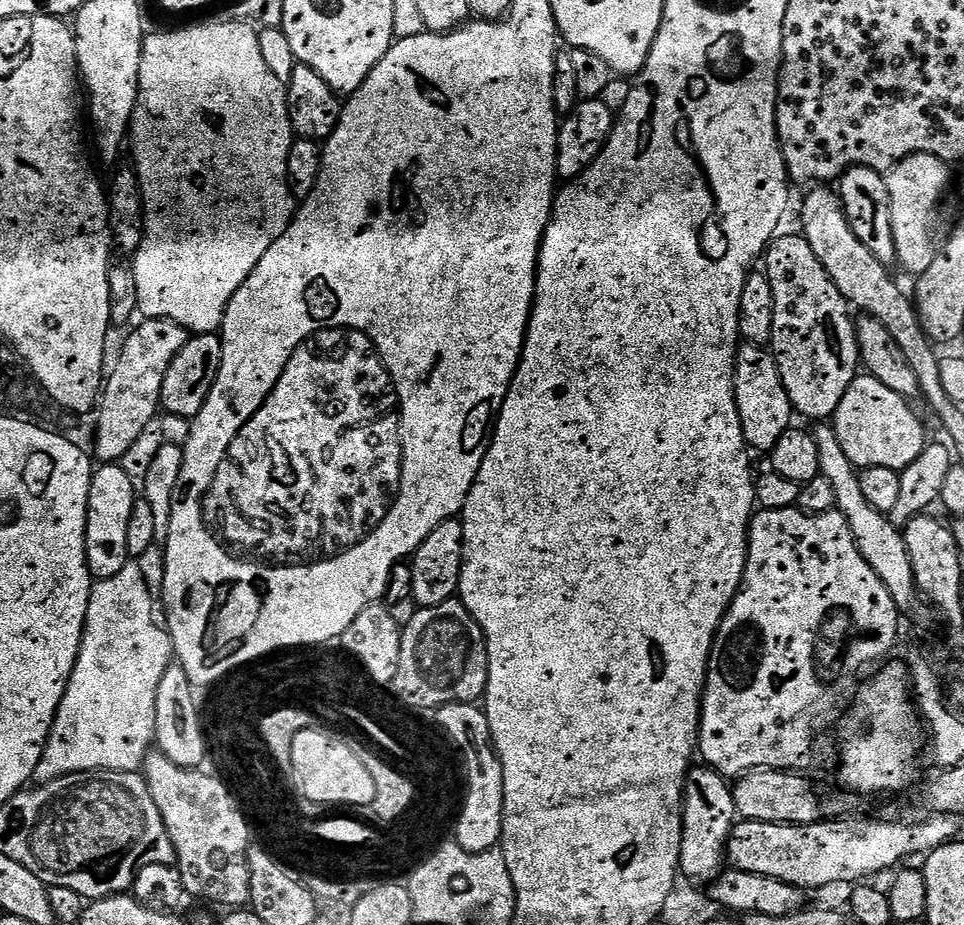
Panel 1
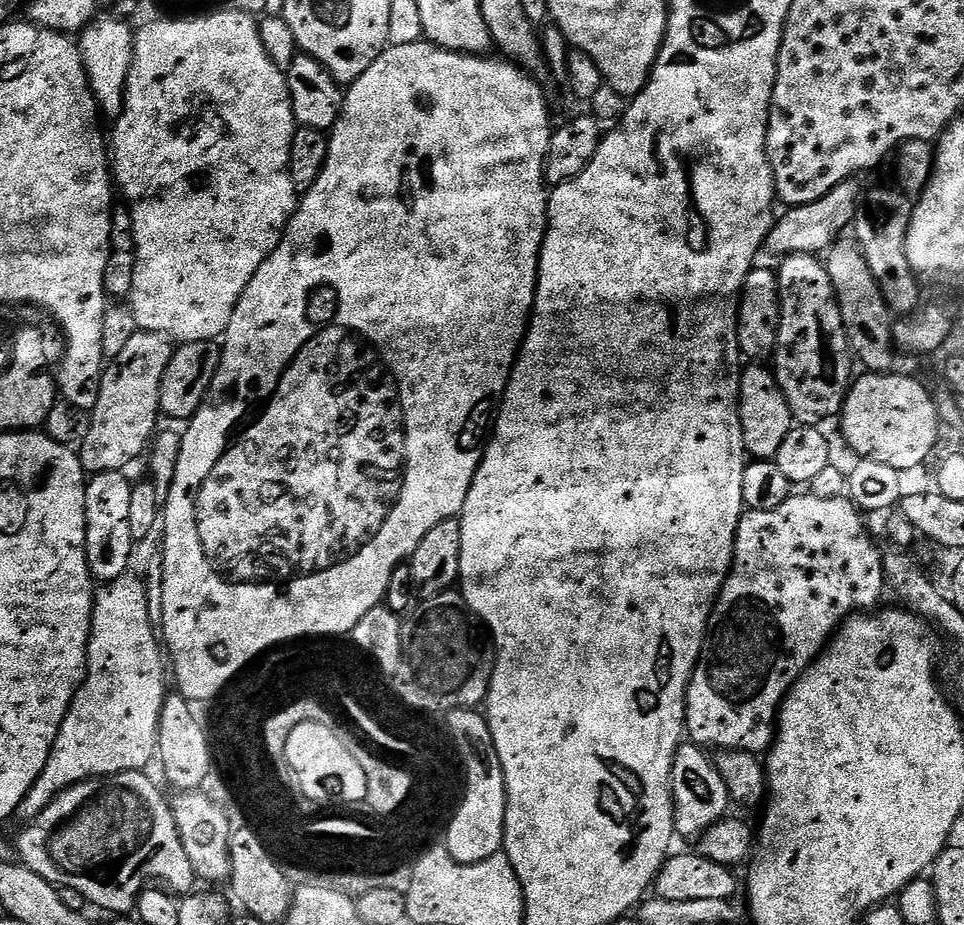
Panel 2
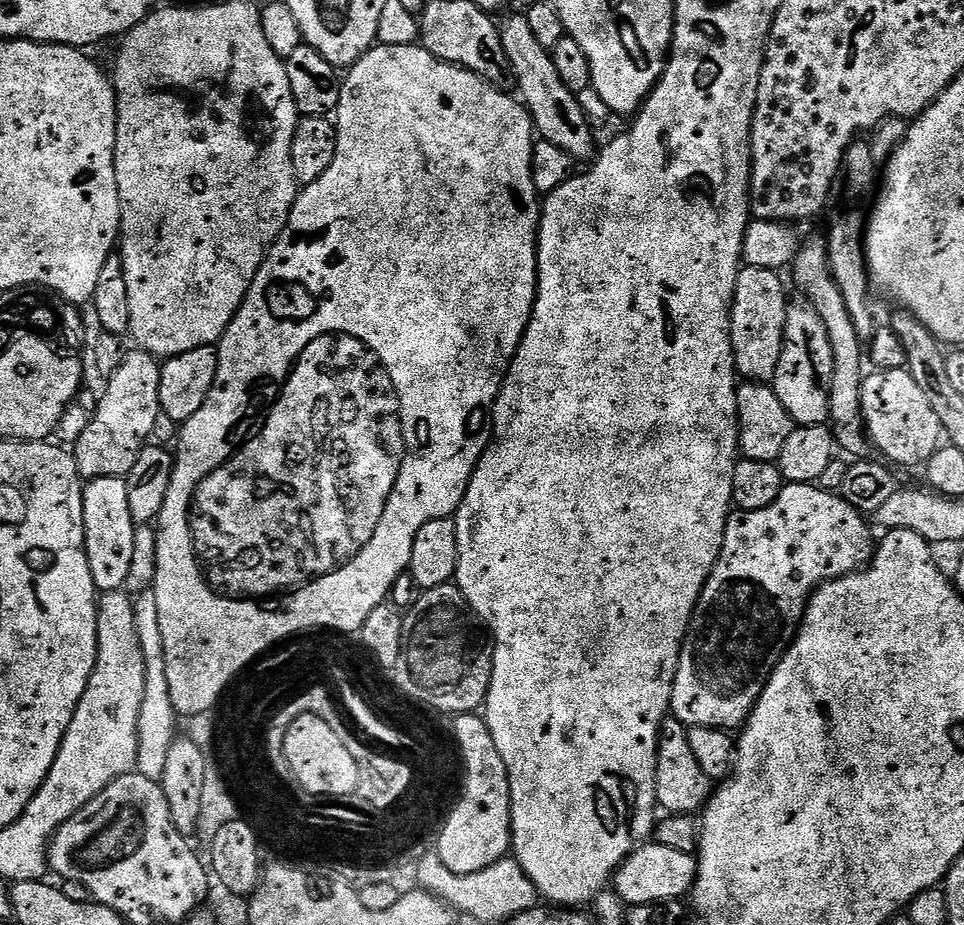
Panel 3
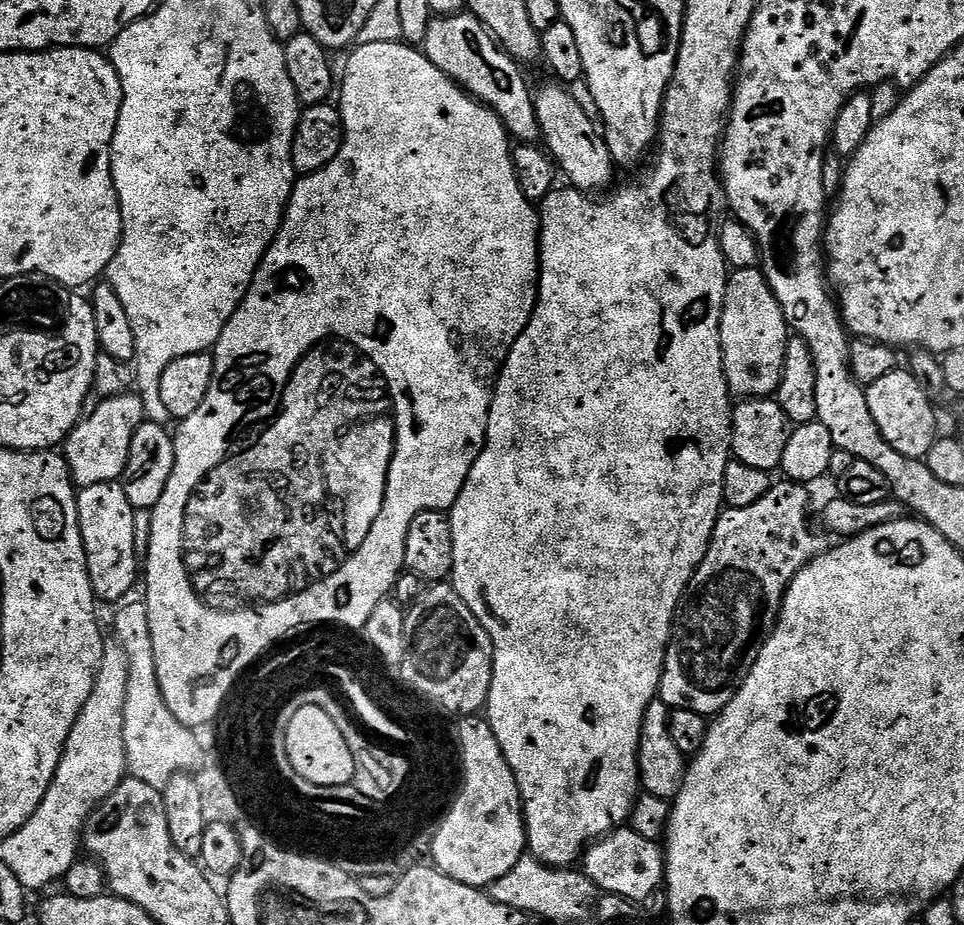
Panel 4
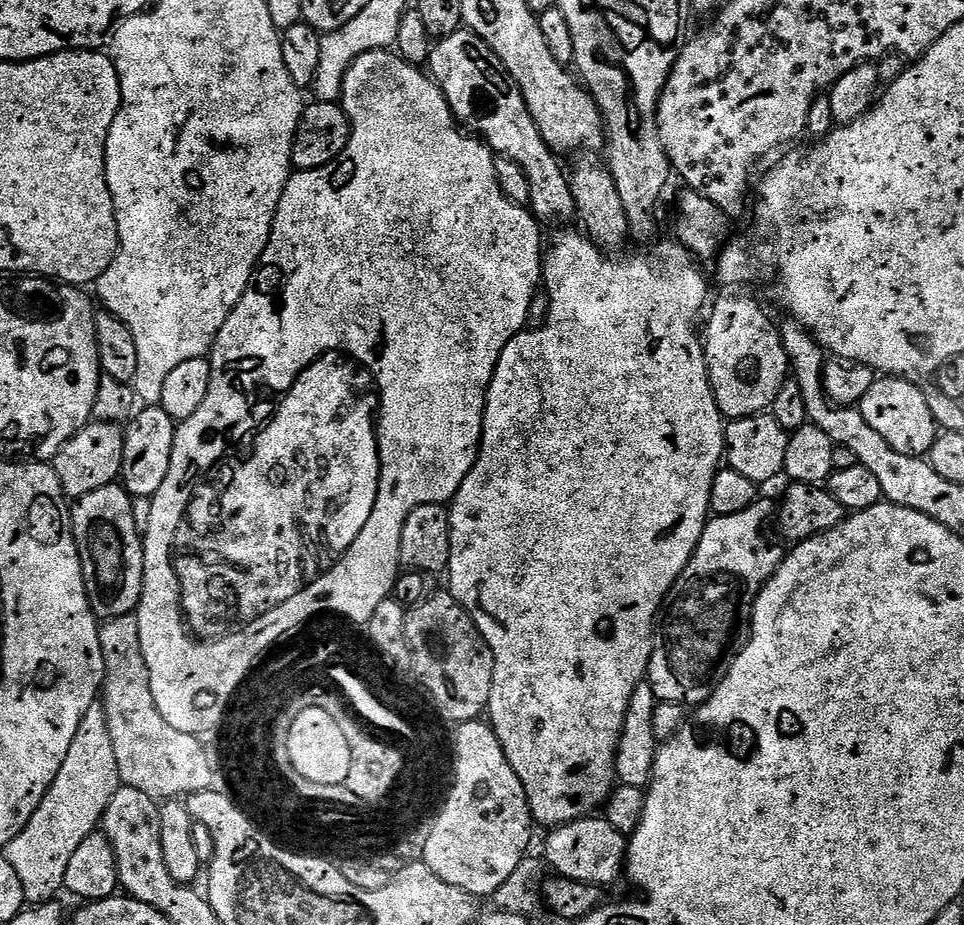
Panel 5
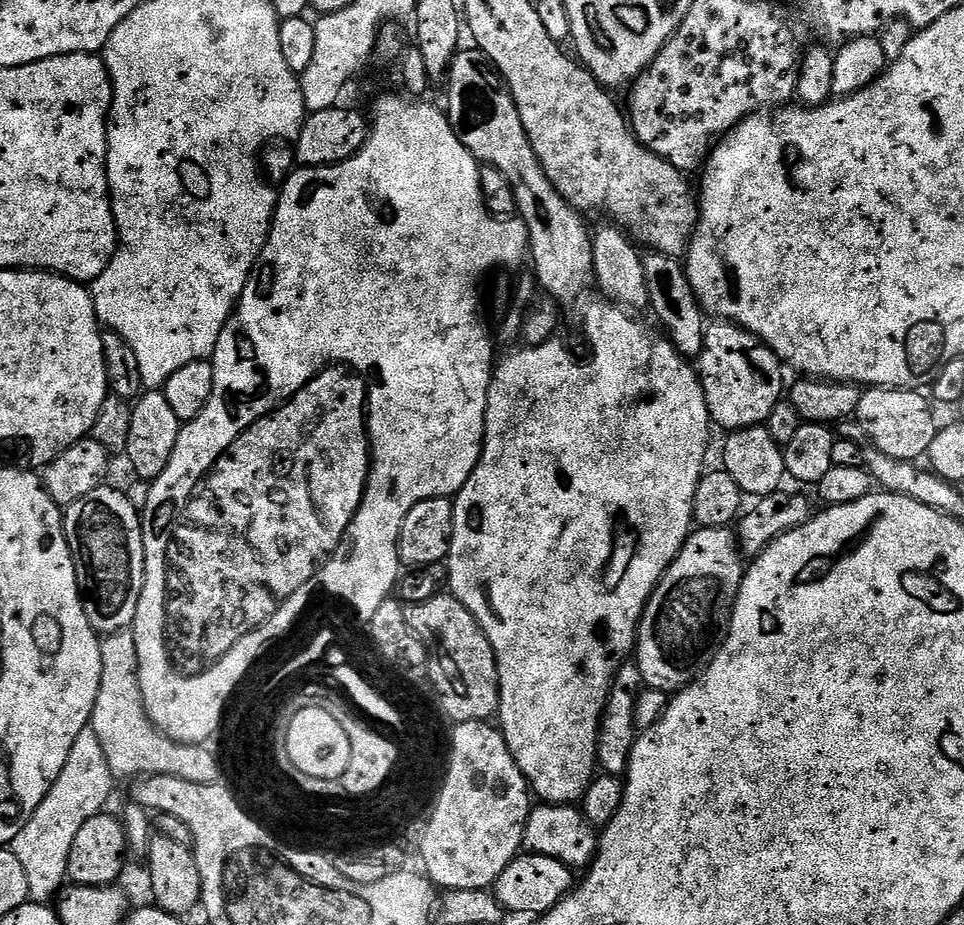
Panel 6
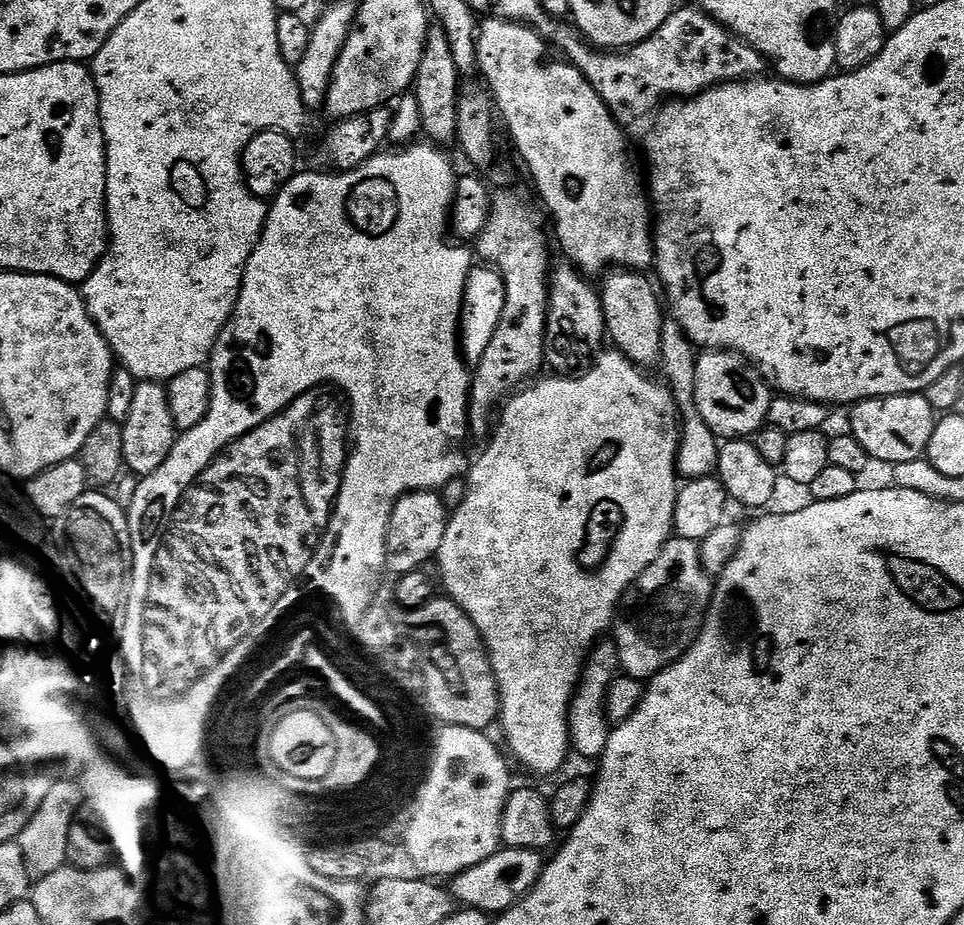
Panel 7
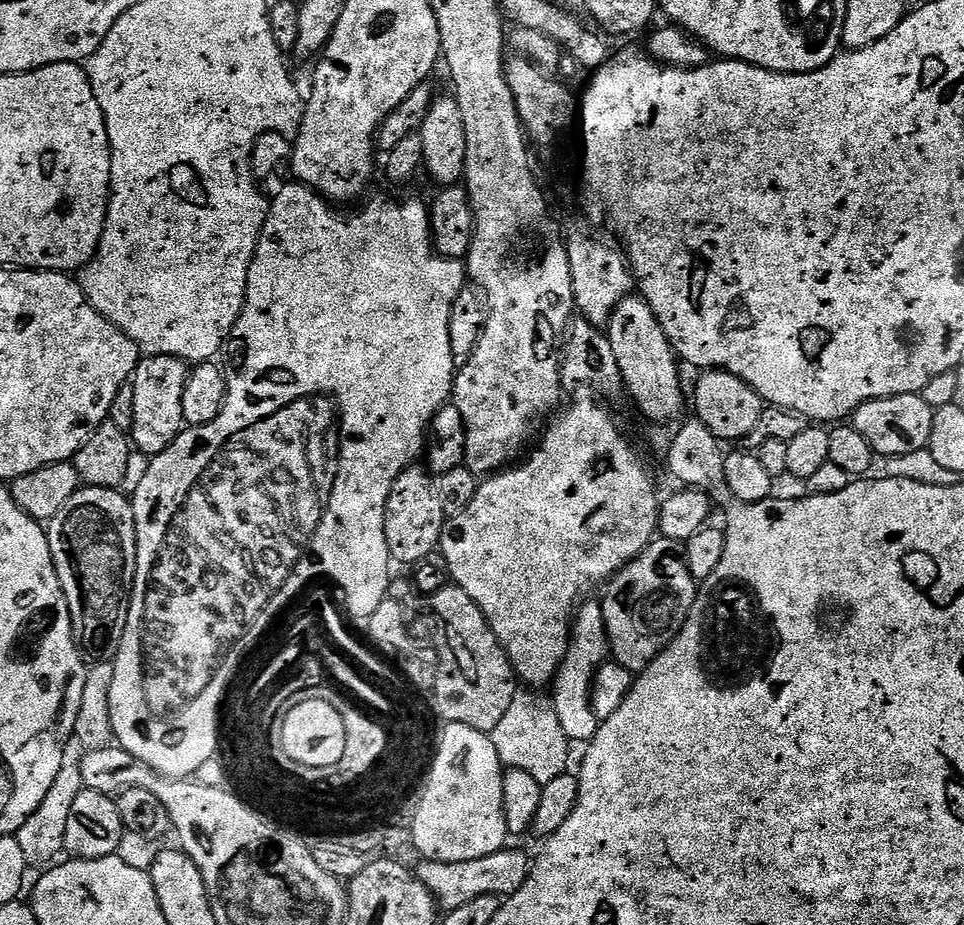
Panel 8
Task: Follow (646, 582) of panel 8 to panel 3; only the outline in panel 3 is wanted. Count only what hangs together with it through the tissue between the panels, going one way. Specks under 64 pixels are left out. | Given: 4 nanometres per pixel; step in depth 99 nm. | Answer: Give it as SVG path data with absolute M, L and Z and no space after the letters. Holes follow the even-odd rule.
M785 483L785 485L784 485L784 489L783 489L783 490L782 490L782 494L778 494L778 498L777 498L777 499L776 499L776 500L775 500L775 501L774 501L774 502L770 502L770 506L766 506L766 510L754 510L754 511L753 511L753 512L742 512L742 511L739 511L739 510L736 510L736 511L733 511L733 513L732 513L732 515L731 515L731 516L729 516L729 518L728 518L728 521L727 521L727 522L726 522L726 534L725 534L725 535L724 535L724 537L723 537L723 538L722 538L722 550L721 550L721 551L720 551L720 557L719 557L719 558L718 558L718 562L717 562L717 563L716 563L716 565L715 565L715 566L714 566L714 570L713 570L713 571L712 571L712 573L711 573L711 574L710 574L710 576L709 576L709 578L708 578L708 581L707 581L707 582L706 582L706 583L704 583L704 589L702 589L702 591L700 591L700 597L699 597L699 598L698 598L698 602L697 602L697 603L696 603L696 608L695 608L695 610L693 610L693 612L692 612L692 621L691 621L691 622L689 622L689 623L688 623L688 633L686 633L686 635L684 635L684 645L683 645L683 646L682 646L682 650L681 650L681 651L680 651L680 657L679 657L679 658L678 658L678 670L677 670L677 671L676 671L676 673L675 673L675 674L674 674L674 686L673 686L673 687L672 687L672 703L671 703L671 705L670 705L670 712L671 712L671 715L673 715L673 716L675 716L675 717L676 717L676 719L677 719L677 720L681 720L681 721L682 721L682 722L683 722L683 723L684 723L684 724L685 724L685 726L693 726L693 727L695 727L695 728L696 728L696 727L698 727L698 726L706 726L706 727L707 727L707 728L722 728L722 729L725 729L725 730L733 730L733 729L732 729L732 728L736 728L736 729L739 729L739 728L740 728L740 727L741 727L741 725L743 725L743 723L744 723L744 721L745 721L745 720L747 720L747 718L748 718L748 716L749 716L749 715L750 715L750 714L751 714L751 713L752 713L752 707L754 707L754 705L756 705L756 700L757 700L757 699L758 699L758 698L759 698L759 696L760 696L760 694L761 694L761 692L762 692L762 690L763 690L763 689L764 689L764 687L765 687L765 686L766 686L766 682L767 682L767 681L768 681L768 679L769 679L769 678L770 678L770 674L771 674L771 673L772 673L772 671L773 671L773 670L774 670L774 669L776 669L776 663L778 663L778 662L779 662L779 661L780 661L780 657L781 657L781 656L783 656L783 654L784 654L784 650L785 650L785 647L786 647L786 641L788 641L788 642L791 642L791 640L792 640L792 639L793 639L793 638L794 638L794 637L795 637L795 636L796 636L796 630L797 630L797 628L799 628L799 627L800 627L800 618L801 618L801 616L803 616L803 614L804 614L804 610L805 610L805 607L806 607L806 601L807 601L807 599L808 599L808 597L809 597L809 595L810 595L810 593L811 593L811 592L812 592L812 591L813 591L813 590L815 590L815 589L817 589L817 588L819 588L819 587L820 587L820 585L821 585L821 584L823 584L823 583L824 583L824 581L826 581L826 580L835 580L835 579L836 579L836 577L837 577L837 576L848 576L848 575L850 575L850 574L851 574L851 573L852 573L852 572L858 572L858 571L860 571L860 569L861 569L861 568L863 568L863 567L865 567L865 565L867 565L867 563L868 563L868 561L869 561L869 560L871 560L871 559L872 559L872 557L873 557L873 555L874 555L874 536L873 536L873 540L872 540L872 532L873 532L873 529L872 529L872 528L871 528L871 527L870 527L870 524L869 524L869 528L870 528L870 529L868 529L868 524L867 524L867 522L866 522L866 521L864 521L864 520L867 520L867 519L866 519L866 516L865 516L865 513L863 513L863 512L860 512L860 511L858 511L858 509L856 509L856 508L855 508L855 507L854 507L854 506L850 506L850 502L846 502L846 501L845 501L845 500L844 500L844 497L843 497L843 496L841 496L841 495L839 495L839 494L837 494L837 493L835 493L835 492L828 492L828 491L826 491L826 490L825 490L825 489L824 489L824 488L822 488L822 487L819 487L819 486L817 486L817 485L816 485L816 484L790 484L790 483Z

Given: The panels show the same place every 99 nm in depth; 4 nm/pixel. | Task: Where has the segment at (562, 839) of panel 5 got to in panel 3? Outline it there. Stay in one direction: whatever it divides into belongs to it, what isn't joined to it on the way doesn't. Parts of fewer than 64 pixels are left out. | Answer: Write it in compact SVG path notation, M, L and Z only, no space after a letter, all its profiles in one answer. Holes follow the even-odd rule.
M645 842L620 863L614 877L614 890L625 905L664 904L667 900L687 897L696 880L696 861L693 853L673 850L655 842Z

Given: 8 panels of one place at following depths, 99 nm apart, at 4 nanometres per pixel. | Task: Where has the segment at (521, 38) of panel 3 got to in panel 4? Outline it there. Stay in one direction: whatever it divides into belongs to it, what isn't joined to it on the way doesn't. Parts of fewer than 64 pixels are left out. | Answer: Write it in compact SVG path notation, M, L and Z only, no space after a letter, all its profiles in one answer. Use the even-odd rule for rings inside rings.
M559 82L551 83L542 85L540 89L537 87L534 92L543 147L556 161L563 179L565 176L568 179L565 181L571 187L589 194L603 193L613 183L611 180L614 165L601 129L597 121L588 118L582 107L574 102L565 85Z

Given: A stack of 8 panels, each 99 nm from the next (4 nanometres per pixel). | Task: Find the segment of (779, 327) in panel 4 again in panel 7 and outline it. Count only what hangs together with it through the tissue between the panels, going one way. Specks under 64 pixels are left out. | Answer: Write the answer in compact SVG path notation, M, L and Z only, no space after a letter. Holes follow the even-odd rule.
M704 350L696 357L694 394L702 422L710 426L717 438L725 441L755 437L768 424L768 411L774 392L760 369L739 352Z

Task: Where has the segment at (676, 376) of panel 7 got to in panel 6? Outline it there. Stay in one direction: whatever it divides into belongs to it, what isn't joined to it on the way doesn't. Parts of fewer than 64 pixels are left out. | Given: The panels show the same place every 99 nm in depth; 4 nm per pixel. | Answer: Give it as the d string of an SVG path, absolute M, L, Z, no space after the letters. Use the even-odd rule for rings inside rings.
M649 251L647 255L643 257L643 261L648 308L656 311L661 324L659 327L663 329L668 339L672 341L672 345L680 353L689 358L699 357L704 345L706 314L688 282L683 263L677 257L667 256L664 252Z

